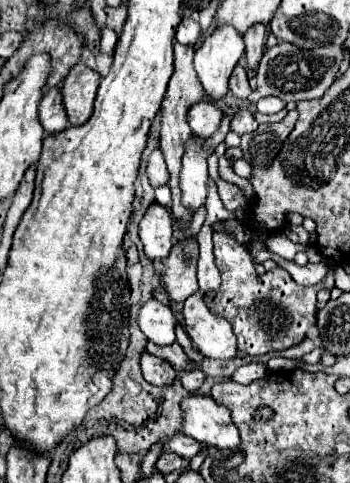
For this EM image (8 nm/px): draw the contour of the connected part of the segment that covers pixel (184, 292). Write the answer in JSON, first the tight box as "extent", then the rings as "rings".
{"extent":[162,236,198,302],"rings":[[[196,236],[176,244],[170,256],[164,260],[166,272],[162,274],[162,282],[168,290],[170,300],[184,302],[190,294],[198,292],[196,280],[196,262],[198,262],[198,242]]]}

